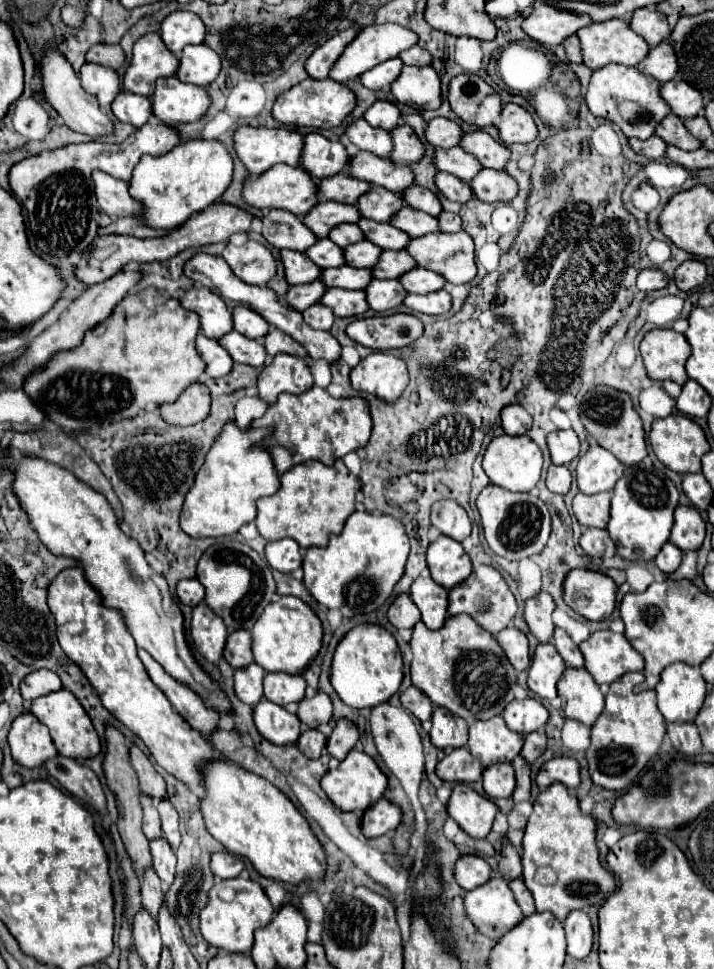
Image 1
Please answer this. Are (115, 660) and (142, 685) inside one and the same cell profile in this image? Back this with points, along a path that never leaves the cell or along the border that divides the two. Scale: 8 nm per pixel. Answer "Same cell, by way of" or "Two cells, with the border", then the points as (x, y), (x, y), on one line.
Same cell, by way of (138, 676)

